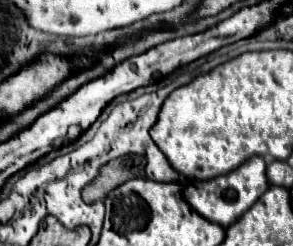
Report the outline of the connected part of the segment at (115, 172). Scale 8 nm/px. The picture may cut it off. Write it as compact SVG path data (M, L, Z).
M136 154L110 160L100 168L100 174L82 188L82 200L84 202L102 200L112 188L116 188L116 184L122 184L132 176L144 176L144 164L146 160Z

